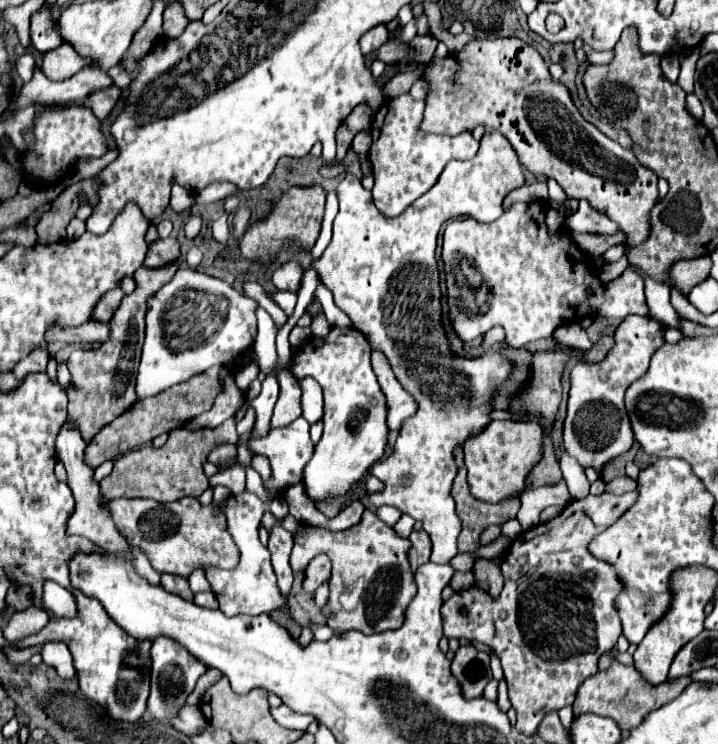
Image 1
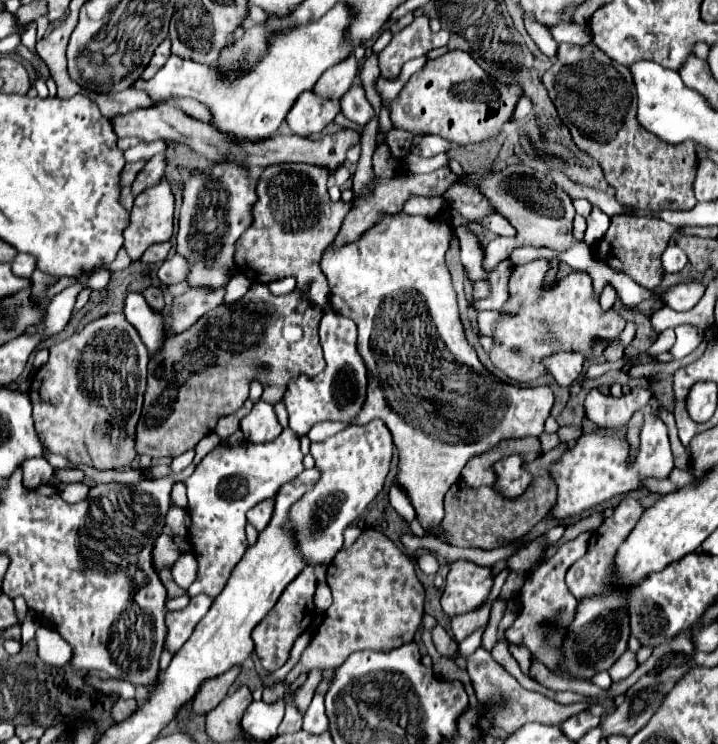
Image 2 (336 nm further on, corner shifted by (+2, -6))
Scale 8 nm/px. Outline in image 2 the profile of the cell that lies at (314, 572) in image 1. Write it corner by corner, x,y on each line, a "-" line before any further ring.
321,581
317,585
317,591
315,591
315,607
319,611
319,617
325,613
325,609
331,605
331,589
325,585
325,581

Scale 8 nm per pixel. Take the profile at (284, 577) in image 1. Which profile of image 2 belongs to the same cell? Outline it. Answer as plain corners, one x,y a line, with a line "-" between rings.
271,499
255,505
255,507
247,513
247,521
249,521
257,531
263,531
263,529
267,527
267,523
271,521
273,507
275,507
275,501
271,501

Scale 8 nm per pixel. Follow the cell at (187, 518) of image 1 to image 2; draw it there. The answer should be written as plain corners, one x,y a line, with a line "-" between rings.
161,533
155,541
155,547
153,547
155,571
161,573
163,569
171,569
179,557
181,557
181,551
179,551
175,539
167,533

